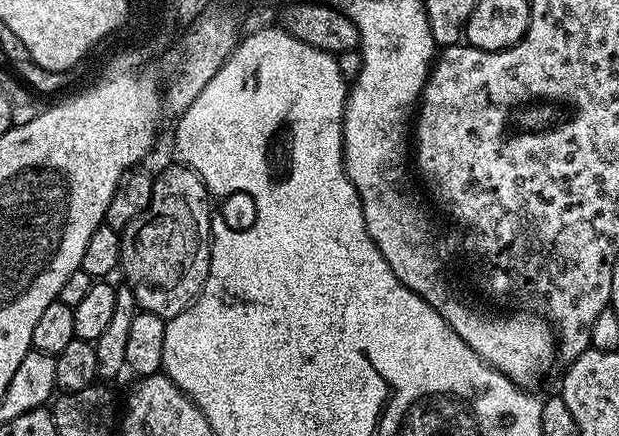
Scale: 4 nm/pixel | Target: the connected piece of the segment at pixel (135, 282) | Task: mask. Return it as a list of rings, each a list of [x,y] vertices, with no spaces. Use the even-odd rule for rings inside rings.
[[[176,166],[177,168],[169,168],[166,172],[157,172],[153,182],[153,193],[151,194],[151,202],[149,209],[142,215],[141,219],[135,224],[128,224],[121,232],[121,262],[119,265],[120,271],[125,271],[124,278],[130,290],[134,292],[134,297],[137,300],[138,309],[150,312],[156,316],[178,316],[184,308],[188,308],[190,304],[196,300],[197,295],[201,293],[203,282],[209,273],[209,250],[211,247],[211,215],[209,216],[209,200],[211,201],[211,193],[205,187],[205,183],[201,181],[201,176],[193,171],[192,168],[184,166]]]

